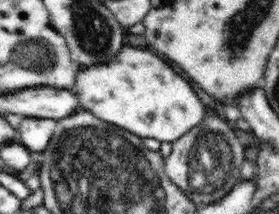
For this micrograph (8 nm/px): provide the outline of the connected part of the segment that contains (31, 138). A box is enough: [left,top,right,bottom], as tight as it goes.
[17,117,58,152]

